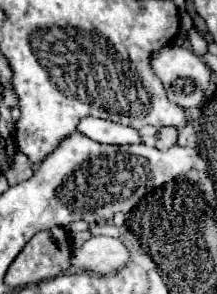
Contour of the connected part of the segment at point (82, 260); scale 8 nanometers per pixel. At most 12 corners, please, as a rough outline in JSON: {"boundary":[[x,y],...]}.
{"boundary":[[92,236],[72,252],[72,266],[112,274],[130,262],[112,236]]}

